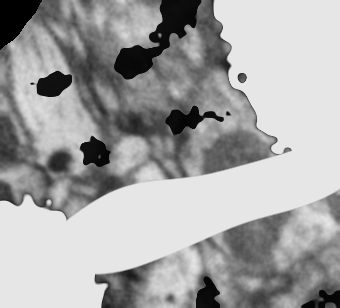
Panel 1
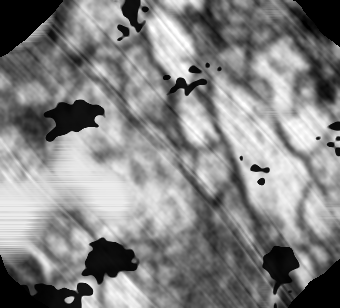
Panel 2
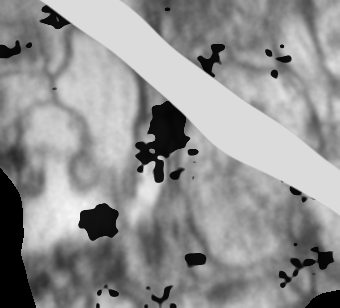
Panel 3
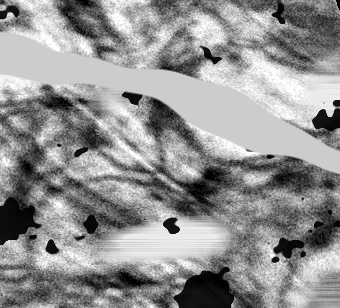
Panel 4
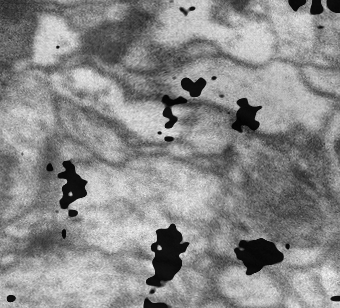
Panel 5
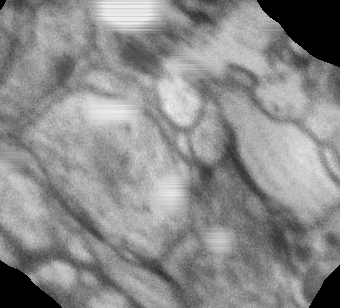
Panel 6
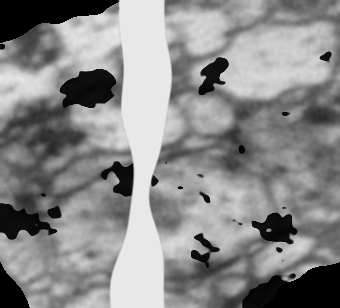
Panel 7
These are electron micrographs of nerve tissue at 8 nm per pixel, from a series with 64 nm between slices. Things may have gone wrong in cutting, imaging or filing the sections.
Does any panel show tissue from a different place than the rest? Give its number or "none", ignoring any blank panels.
none

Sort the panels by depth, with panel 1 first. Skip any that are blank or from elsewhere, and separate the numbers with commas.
1, 4, 7, 6, 3, 5, 2

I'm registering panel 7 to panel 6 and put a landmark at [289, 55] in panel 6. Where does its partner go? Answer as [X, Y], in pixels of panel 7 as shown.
[169, 4]

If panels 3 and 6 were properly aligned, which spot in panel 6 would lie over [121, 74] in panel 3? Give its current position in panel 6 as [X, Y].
[277, 183]

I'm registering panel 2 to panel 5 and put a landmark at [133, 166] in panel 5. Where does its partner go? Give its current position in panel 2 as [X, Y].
[143, 126]

